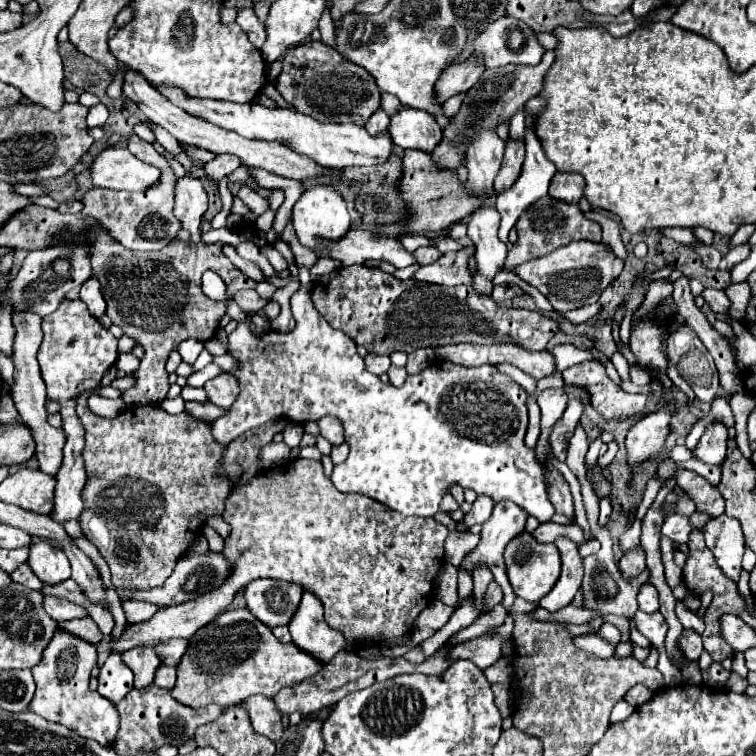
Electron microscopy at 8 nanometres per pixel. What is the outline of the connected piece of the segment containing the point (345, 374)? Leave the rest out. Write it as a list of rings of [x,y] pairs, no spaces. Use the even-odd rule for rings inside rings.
[[[300,284],[300,288],[292,294],[292,314],[296,318],[296,328],[292,332],[268,332],[264,336],[254,336],[250,332],[250,324],[248,322],[239,322],[238,328],[228,336],[228,354],[234,358],[234,368],[230,370],[230,374],[238,380],[240,384],[240,394],[236,398],[236,402],[232,404],[230,410],[226,410],[224,416],[220,416],[220,420],[214,420],[212,426],[212,434],[220,444],[230,444],[234,438],[238,438],[240,434],[244,434],[246,430],[258,428],[268,420],[274,418],[288,418],[294,422],[310,422],[310,420],[320,420],[322,416],[336,416],[342,426],[344,426],[344,436],[346,436],[346,444],[350,446],[350,458],[346,458],[344,464],[334,468],[334,476],[332,482],[334,486],[344,492],[344,494],[364,494],[380,504],[384,504],[390,510],[402,512],[402,514],[416,514],[416,516],[434,516],[438,512],[440,500],[446,492],[450,492],[450,488],[456,484],[460,488],[470,488],[476,494],[484,494],[490,496],[494,502],[502,502],[502,500],[510,500],[516,506],[520,506],[522,510],[526,510],[528,514],[536,516],[540,522],[550,522],[554,516],[554,506],[548,500],[546,494],[546,482],[544,482],[544,472],[546,468],[542,466],[542,462],[536,458],[534,450],[526,448],[524,444],[524,436],[526,436],[526,424],[528,424],[528,412],[526,412],[526,398],[528,394],[524,392],[524,388],[520,384],[516,384],[510,376],[502,374],[496,370],[496,366],[492,364],[484,364],[484,366],[476,366],[476,368],[466,368],[466,366],[458,366],[452,362],[434,362],[430,366],[426,366],[422,372],[418,374],[410,374],[404,382],[404,386],[394,388],[392,384],[382,384],[382,380],[376,374],[370,374],[364,368],[364,360],[358,356],[356,352],[356,344],[350,336],[346,336],[342,330],[334,330],[314,308],[312,304],[312,284]]]

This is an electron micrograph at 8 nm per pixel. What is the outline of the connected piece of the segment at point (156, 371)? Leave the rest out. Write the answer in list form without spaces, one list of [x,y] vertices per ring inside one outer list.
[[[98,228],[98,234],[100,236],[94,242],[92,270],[106,300],[106,316],[146,350],[140,368],[134,372],[136,386],[126,390],[122,400],[128,406],[160,404],[170,390],[168,372],[164,370],[168,354],[186,338],[198,338],[200,342],[214,338],[220,318],[226,314],[226,302],[216,302],[204,296],[200,276],[206,270],[216,272],[226,282],[228,300],[232,300],[242,288],[256,288],[256,282],[222,254],[224,242],[206,246],[172,240],[158,252],[132,252],[118,246],[118,242],[114,242],[104,230]]]

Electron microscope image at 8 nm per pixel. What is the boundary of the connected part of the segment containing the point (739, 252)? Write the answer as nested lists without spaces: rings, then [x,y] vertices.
[[[748,244],[736,246],[736,248],[732,248],[732,250],[722,258],[720,268],[722,268],[722,270],[730,270],[730,268],[732,268],[732,266],[736,266],[738,262],[746,260],[746,258],[748,258],[748,254],[750,254],[750,246],[748,246]]]

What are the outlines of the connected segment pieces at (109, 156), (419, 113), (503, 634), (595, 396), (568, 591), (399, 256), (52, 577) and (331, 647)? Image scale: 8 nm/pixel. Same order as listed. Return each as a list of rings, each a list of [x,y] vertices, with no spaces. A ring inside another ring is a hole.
[[[110,146],[102,150],[90,164],[92,172],[92,184],[116,184],[116,186],[128,186],[128,188],[110,188],[110,190],[146,190],[146,186],[152,186],[160,178],[160,170],[140,162],[134,158],[134,154],[128,152],[128,148],[122,146]]]
[[[404,104],[390,118],[388,132],[392,134],[394,144],[398,144],[404,150],[416,148],[416,150],[432,152],[436,144],[442,140],[442,128],[438,126],[432,114]]]
[[[507,615],[505,622],[495,628],[492,636],[480,636],[454,646],[449,654],[450,662],[469,659],[484,670],[501,658],[503,641],[511,637],[513,628],[514,618]]]
[[[582,362],[582,364],[576,364],[568,370],[562,372],[564,376],[564,382],[566,384],[578,384],[578,386],[584,386],[590,396],[592,396],[592,406],[606,418],[606,420],[628,420],[632,418],[636,412],[642,412],[644,410],[644,402],[646,402],[646,394],[644,394],[644,400],[638,400],[638,394],[626,394],[622,392],[606,374],[604,366],[600,362]]]
[[[558,538],[554,542],[562,554],[562,574],[556,582],[556,586],[550,590],[550,594],[546,594],[538,606],[548,610],[548,612],[556,612],[564,606],[568,606],[576,592],[580,590],[582,584],[582,576],[584,576],[584,566],[582,566],[582,558],[578,554],[578,544],[572,542],[570,538]]]
[[[352,228],[334,250],[330,250],[328,258],[340,260],[344,266],[364,264],[366,260],[384,260],[390,262],[394,268],[406,268],[416,264],[412,252],[408,252],[396,238],[380,236],[370,230]]]
[[[46,540],[30,546],[28,566],[48,586],[64,582],[72,574],[66,554],[60,548],[54,548],[52,544],[48,544]]]
[[[304,592],[298,614],[290,620],[292,642],[318,662],[330,662],[338,652],[356,652],[356,646],[346,640],[344,634],[326,626],[322,614],[322,602],[312,592]]]

